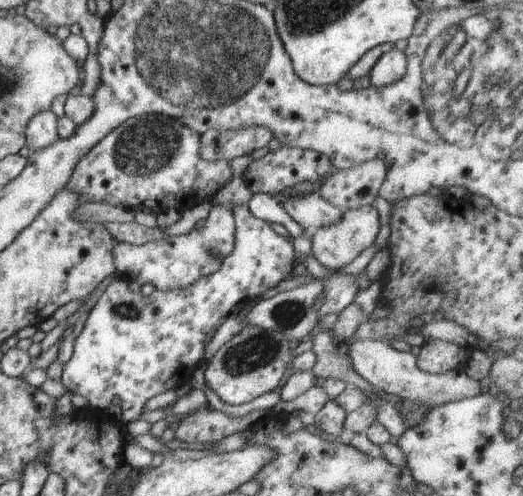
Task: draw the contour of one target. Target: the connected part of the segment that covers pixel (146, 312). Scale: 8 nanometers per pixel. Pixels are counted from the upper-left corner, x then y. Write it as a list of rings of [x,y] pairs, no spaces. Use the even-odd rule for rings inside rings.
[[[234,204],[233,214],[236,226],[234,249],[221,260],[218,271],[201,277],[189,287],[155,289],[147,296],[141,292],[132,293],[129,282],[121,277],[111,283],[86,316],[82,332],[74,340],[73,355],[63,365],[60,380],[68,392],[86,397],[90,408],[98,411],[106,409],[111,404],[112,397],[120,397],[122,421],[135,421],[145,409],[146,401],[171,389],[173,385],[181,388],[187,385],[195,369],[207,362],[206,346],[226,319],[240,315],[246,304],[288,277],[296,265],[292,242],[279,235],[270,223],[263,223],[261,219],[254,217],[242,204]]]

